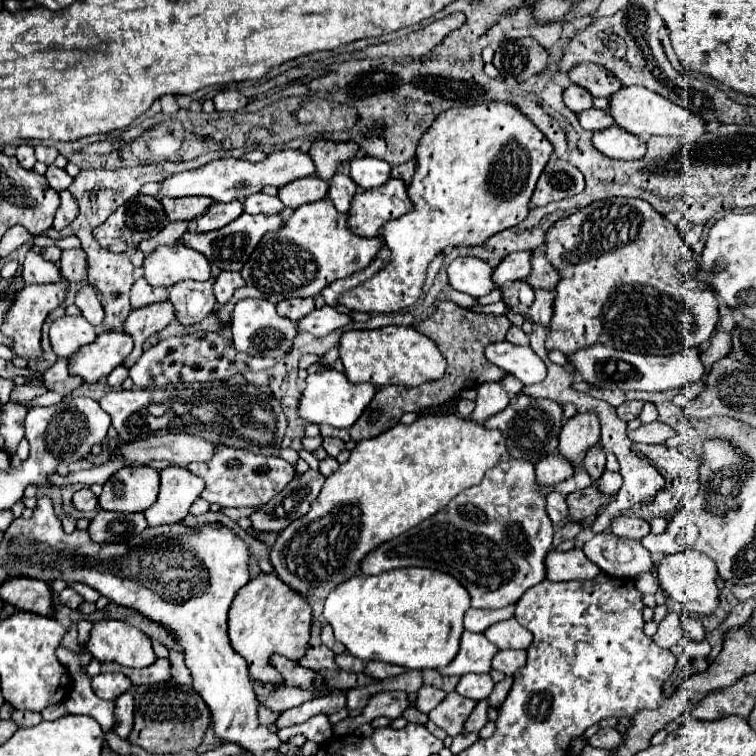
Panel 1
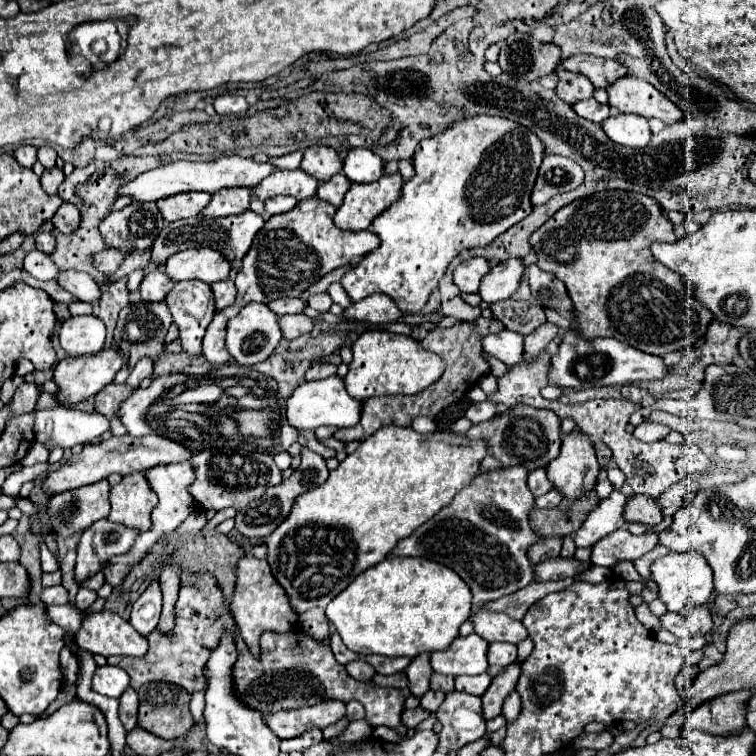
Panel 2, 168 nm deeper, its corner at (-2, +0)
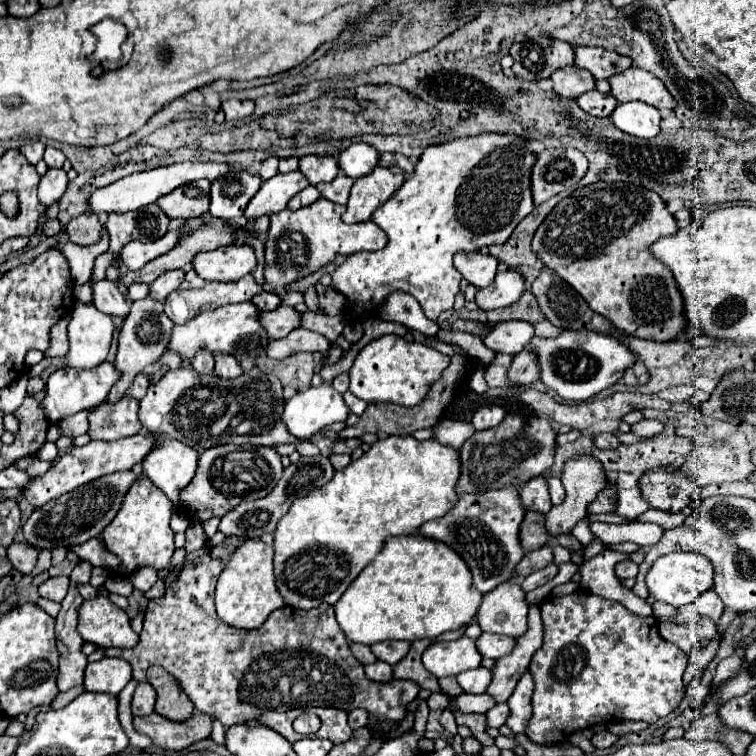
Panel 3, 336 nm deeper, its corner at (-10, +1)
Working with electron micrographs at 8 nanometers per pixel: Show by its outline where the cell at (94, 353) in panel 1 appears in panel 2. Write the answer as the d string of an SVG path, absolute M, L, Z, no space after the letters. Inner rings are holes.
M103 349L99 353L81 355L81 357L65 357L55 365L55 375L53 375L55 383L59 385L59 393L57 393L59 401L65 405L73 405L97 395L107 383L113 381L115 373L127 363L127 359L129 359L127 353L119 353L115 349Z

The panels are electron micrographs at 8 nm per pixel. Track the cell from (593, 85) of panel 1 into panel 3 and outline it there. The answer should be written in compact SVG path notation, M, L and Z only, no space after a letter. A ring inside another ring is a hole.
M577 46L575 48L575 64L579 68L589 70L597 80L609 78L617 72L623 72L631 66L631 58L621 56L617 52L609 52L599 46Z

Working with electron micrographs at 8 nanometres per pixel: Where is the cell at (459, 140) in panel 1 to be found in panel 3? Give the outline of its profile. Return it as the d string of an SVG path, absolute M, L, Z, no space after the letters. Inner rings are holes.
M479 134L429 146L421 154L415 172L405 178L401 188L387 200L387 204L379 206L373 214L375 224L379 224L389 238L387 246L377 252L357 252L347 256L331 274L331 288L341 292L355 306L360 318L379 310L391 292L407 292L421 304L427 318L437 320L441 312L453 308L453 300L463 280L451 266L453 254L457 250L479 250L483 246L507 242L515 226L535 208L531 198L533 160L535 154L525 150L523 138L505 134Z

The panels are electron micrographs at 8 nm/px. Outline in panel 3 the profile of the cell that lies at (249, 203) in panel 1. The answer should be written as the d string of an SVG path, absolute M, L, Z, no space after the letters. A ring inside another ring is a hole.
M307 186L305 190L301 190L297 196L293 196L291 198L291 202L289 202L289 206L287 208L291 208L291 210L297 210L297 208L303 208L303 206L307 206L307 204L313 204L315 200L319 200L321 198L321 194L319 194L319 190L315 188L315 186Z

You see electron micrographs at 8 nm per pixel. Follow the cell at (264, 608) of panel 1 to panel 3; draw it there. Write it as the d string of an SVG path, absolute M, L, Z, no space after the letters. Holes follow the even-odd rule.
M247 540L243 542L227 562L225 570L219 576L217 592L215 592L215 606L219 618L235 628L259 628L267 616L277 610L279 606L285 606L281 594L275 590L273 580L273 546L261 542L261 540Z

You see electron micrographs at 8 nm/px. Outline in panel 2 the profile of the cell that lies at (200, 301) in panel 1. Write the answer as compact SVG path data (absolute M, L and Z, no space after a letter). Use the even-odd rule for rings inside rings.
M177 281L165 301L173 315L173 323L179 327L183 351L199 355L205 329L215 317L211 285L203 281Z

